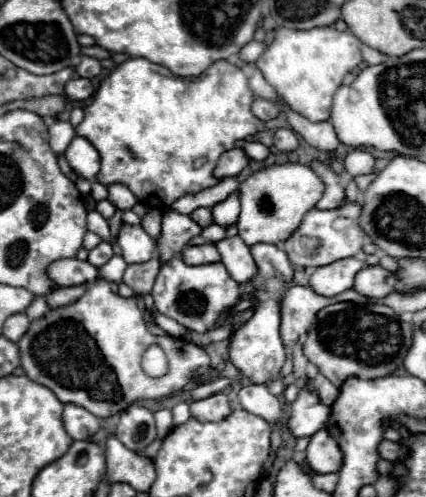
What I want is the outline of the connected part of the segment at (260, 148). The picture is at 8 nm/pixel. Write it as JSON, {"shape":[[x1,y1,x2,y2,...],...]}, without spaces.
{"shape":[[243,141,241,147,245,149,245,153,247,153,253,161,265,161,267,155,269,155,269,149,267,149,263,143,259,143,259,141]]}

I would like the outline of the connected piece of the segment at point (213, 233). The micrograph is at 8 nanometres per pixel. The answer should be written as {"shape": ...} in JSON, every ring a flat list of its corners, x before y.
{"shape":[[213,223,213,225,209,225,209,227,205,227,201,235,203,235,203,237,205,237,207,241,211,241,211,243,217,243,217,241,221,241,221,239,225,237,225,229]]}

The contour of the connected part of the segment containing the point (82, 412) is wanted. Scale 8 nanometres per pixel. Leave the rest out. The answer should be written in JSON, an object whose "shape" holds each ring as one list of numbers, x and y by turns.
{"shape":[[67,403,63,409,63,423,65,423,65,431,73,439,89,439,99,431,99,419,87,409,71,403]]}

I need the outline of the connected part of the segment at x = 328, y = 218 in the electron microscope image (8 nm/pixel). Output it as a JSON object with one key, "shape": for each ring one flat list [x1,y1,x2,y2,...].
{"shape":[[345,203,343,207,329,211,309,211,303,217,301,227,283,243,289,261,297,267,319,267,329,265,337,259,357,255,365,243,365,233,359,227,359,215,361,215,359,203]]}

